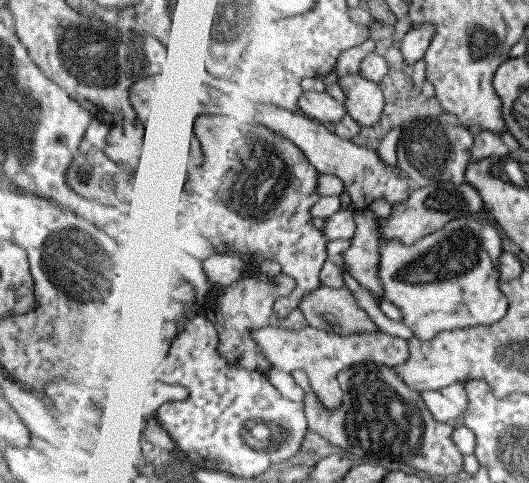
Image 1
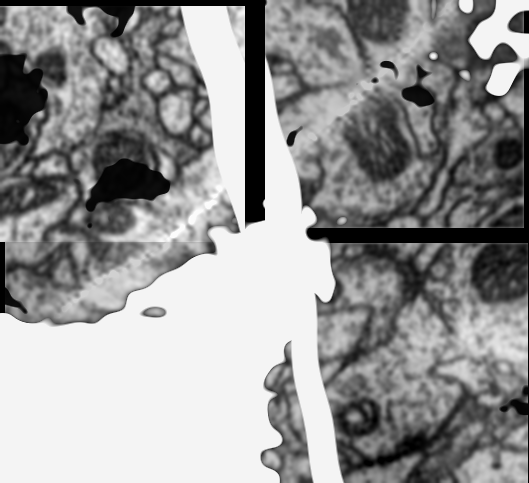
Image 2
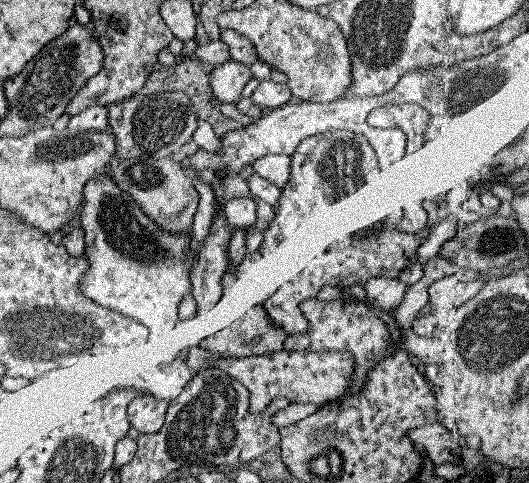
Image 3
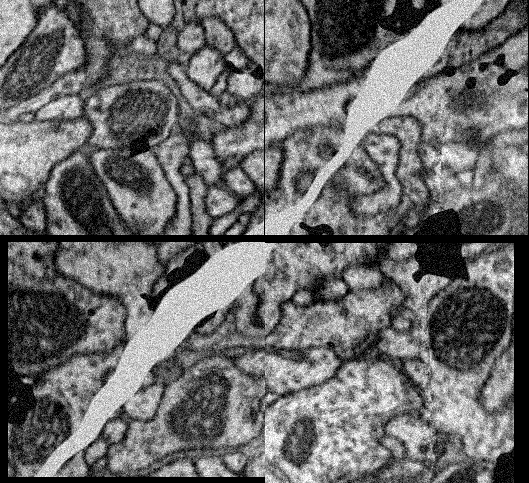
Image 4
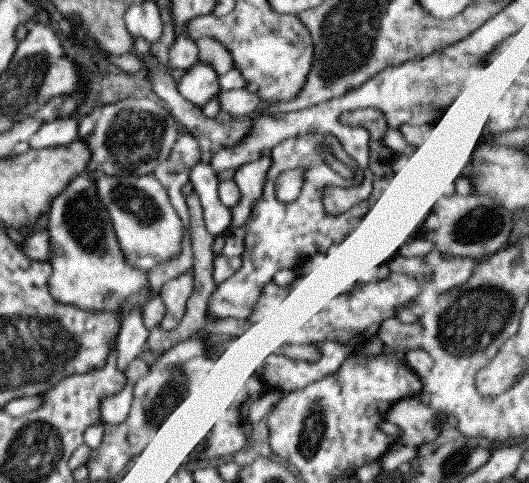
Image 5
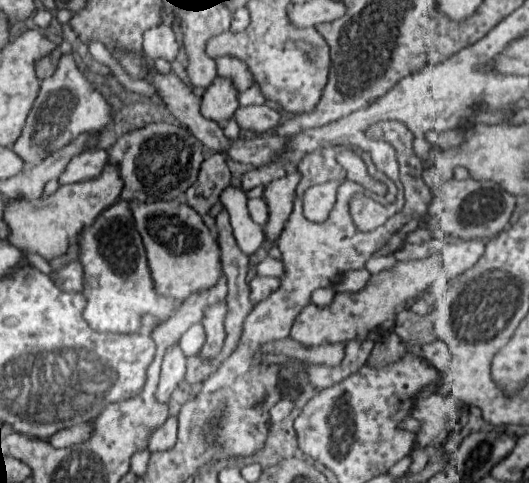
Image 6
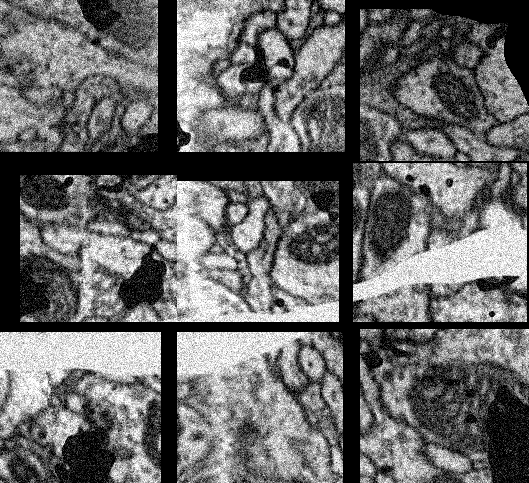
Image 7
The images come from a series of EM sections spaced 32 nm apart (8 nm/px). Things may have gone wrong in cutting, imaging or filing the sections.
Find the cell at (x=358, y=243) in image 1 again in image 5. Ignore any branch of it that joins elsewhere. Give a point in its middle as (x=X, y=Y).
(x=176, y=293)

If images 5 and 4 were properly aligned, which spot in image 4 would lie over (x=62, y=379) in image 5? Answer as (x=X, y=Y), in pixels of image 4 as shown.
(x=69, y=358)

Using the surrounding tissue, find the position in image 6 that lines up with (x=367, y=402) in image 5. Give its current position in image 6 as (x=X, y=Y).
(x=392, y=400)

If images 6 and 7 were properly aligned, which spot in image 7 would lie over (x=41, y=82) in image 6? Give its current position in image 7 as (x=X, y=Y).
(x=470, y=68)

